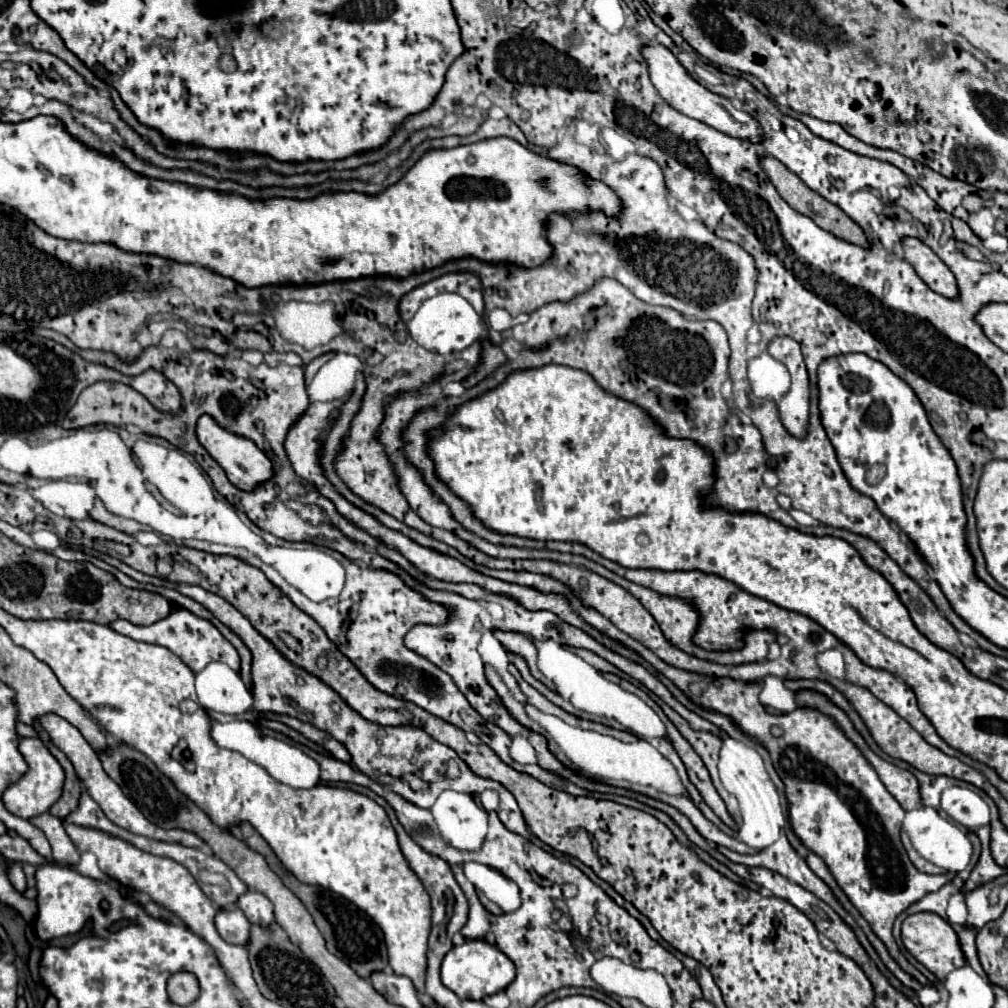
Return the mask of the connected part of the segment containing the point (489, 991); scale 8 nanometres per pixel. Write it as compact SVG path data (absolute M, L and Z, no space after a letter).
M468 939L458 947L452 947L442 959L442 983L454 991L460 999L484 999L498 991L504 991L516 977L514 963L498 951L498 947L486 943L484 939Z

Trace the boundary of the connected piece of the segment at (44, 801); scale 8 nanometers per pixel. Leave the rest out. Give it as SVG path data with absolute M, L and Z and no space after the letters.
M36 737L36 739L20 739L18 745L20 753L24 755L26 763L28 763L28 771L22 775L20 781L16 781L14 785L10 785L4 795L2 801L6 805L6 809L10 813L14 813L16 817L22 819L32 819L36 815L46 813L62 795L62 785L64 785L64 769L62 765L56 761L56 757L48 751L48 747Z

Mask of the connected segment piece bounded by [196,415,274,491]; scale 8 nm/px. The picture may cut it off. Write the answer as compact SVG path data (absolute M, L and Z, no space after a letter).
M202 415L198 419L196 433L198 433L198 439L204 445L204 449L220 463L220 467L226 471L226 477L230 479L230 483L234 483L238 489L254 491L254 487L260 487L262 483L266 483L274 477L274 465L250 439L244 439L244 437L238 437L234 433L224 431L222 427L218 427L214 423L212 417Z

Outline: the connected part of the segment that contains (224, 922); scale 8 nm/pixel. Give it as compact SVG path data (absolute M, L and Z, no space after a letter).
M228 907L220 909L214 917L214 925L222 935L222 939L226 939L228 943L246 945L250 923L240 909L228 909Z

